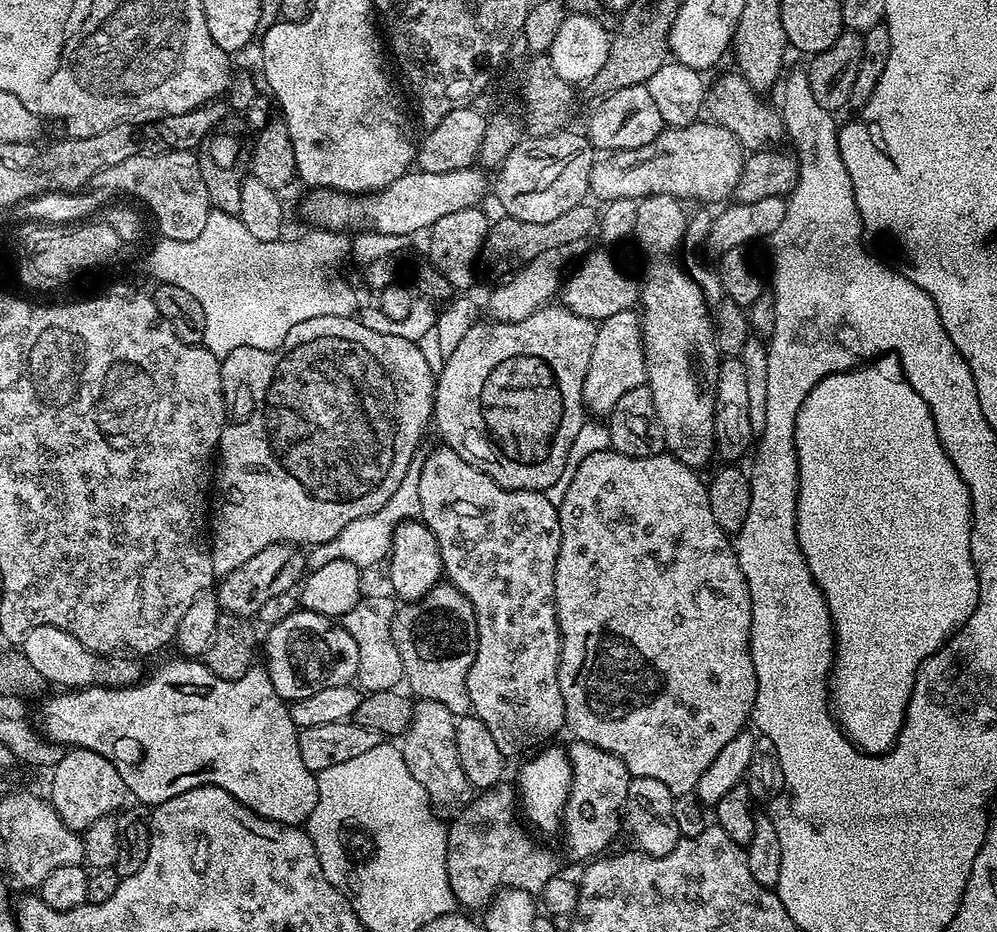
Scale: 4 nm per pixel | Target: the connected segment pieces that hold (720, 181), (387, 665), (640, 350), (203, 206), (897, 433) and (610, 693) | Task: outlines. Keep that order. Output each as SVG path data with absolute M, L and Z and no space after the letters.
M695 122L685 128L665 127L663 132L650 142L650 146L638 146L634 150L613 152L605 155L604 160L597 159L592 165L592 173L588 186L591 195L597 196L600 202L630 198L639 201L649 195L670 194L681 202L688 200L724 200L733 195L738 184L739 175L742 174L743 164L746 159L746 149L740 145L738 138L730 134L720 124L711 122Z
M365 595L354 606L354 610L342 617L343 628L358 646L358 674L355 683L365 693L391 692L399 685L396 683L404 680L402 658L398 658L398 646L394 646L392 637L392 623L398 604L391 595L388 596Z
M635 311L613 314L599 321L594 338L594 354L590 354L590 366L586 370L586 382L582 386L584 407L589 413L607 414L626 394L626 390L641 387L648 379L648 367L644 357L644 330L642 320Z
M156 152L152 156L126 158L119 166L99 172L95 183L101 189L117 188L128 196L137 196L156 215L159 235L165 240L198 238L206 227L210 205L199 162L191 152Z
M860 366L851 372L835 372L804 399L796 415L796 457L798 458L798 498L796 499L796 533L798 546L810 566L810 574L826 598L832 626L836 633L836 659L832 662L830 677L830 704L844 730L844 735L862 752L889 751L901 739L906 728L908 710L918 688L918 673L927 656L932 656L945 640L961 628L974 614L978 602L978 578L972 564L970 534L972 533L972 499L962 478L944 480L943 472L952 468L950 458L938 438L932 409L922 402L915 383L899 384L878 372L863 372Z
M611 450L599 452L598 454L590 454L590 458L586 458L586 462L582 462L578 466L574 478L570 480L570 490L566 490L566 498L562 498L562 502L558 505L560 513L560 549L558 550L558 558L556 559L554 594L556 595L556 617L558 618L558 626L560 627L560 689L562 690L564 722L567 731L572 731L576 735L575 739L577 741L593 744L610 754L614 754L628 767L629 777L658 778L658 782L665 784L666 790L670 790L673 796L677 798L683 798L687 792L688 795L695 793L698 786L698 778L702 778L706 766L710 766L710 762L714 762L714 758L718 758L718 750L722 750L722 746L726 746L726 742L730 742L730 738L734 738L739 732L745 731L752 714L754 698L756 697L756 675L754 674L754 662L750 654L750 646L748 645L750 642L750 626L752 625L750 590L748 589L746 578L738 566L736 549L733 541L730 539L729 533L721 530L718 522L714 522L714 514L710 510L708 486L703 479L700 481L700 475L701 473L697 469L686 466L671 454L661 454L659 456L651 456L650 458L634 458L633 456L627 456L621 452Z

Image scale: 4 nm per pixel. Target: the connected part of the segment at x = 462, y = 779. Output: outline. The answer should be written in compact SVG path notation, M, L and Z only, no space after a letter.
M417 699L412 705L412 721L402 737L402 751L410 774L426 790L428 801L437 813L448 818L464 809L474 795L471 782L462 774L462 762L458 762L456 721L457 717L442 702Z

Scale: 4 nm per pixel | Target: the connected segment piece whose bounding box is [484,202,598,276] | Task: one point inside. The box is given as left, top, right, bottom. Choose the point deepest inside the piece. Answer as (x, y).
(510, 243)

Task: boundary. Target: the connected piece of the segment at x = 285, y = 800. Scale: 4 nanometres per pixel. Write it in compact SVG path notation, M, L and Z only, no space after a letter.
M179 659L168 660L165 664L158 665L153 676L145 675L142 682L133 684L131 687L77 688L61 691L59 693L61 696L50 697L44 704L43 735L57 746L79 746L102 754L102 758L106 758L116 767L118 774L122 774L122 782L127 786L133 797L136 795L140 799L137 801L141 805L155 806L174 798L178 794L186 794L186 790L194 790L207 784L213 784L215 788L226 790L226 794L233 796L240 804L245 804L252 812L257 812L264 820L273 820L279 824L293 826L303 825L310 818L310 814L318 802L316 773L306 770L306 762L302 762L302 754L298 751L300 734L292 720L292 711L286 708L286 701L280 697L278 690L274 690L274 682L270 682L270 674L267 668L254 666L242 678L223 680L214 675L199 659Z

